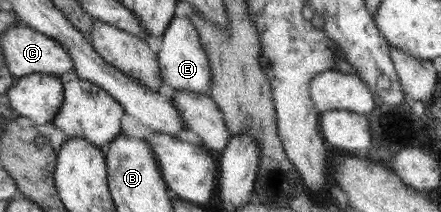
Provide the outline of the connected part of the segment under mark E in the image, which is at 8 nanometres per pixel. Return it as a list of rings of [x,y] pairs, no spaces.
[[[174,16],[165,34],[161,50],[159,50],[159,64],[161,65],[162,82],[171,85],[176,91],[191,91],[210,94],[213,73],[209,55],[203,46],[198,29],[189,17]]]

